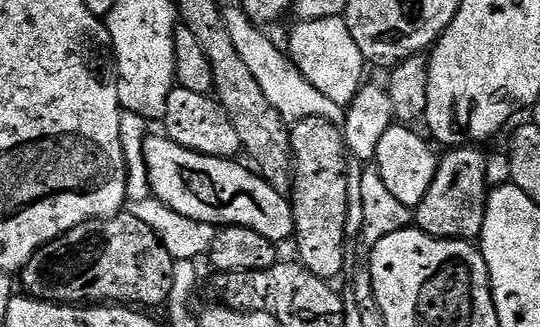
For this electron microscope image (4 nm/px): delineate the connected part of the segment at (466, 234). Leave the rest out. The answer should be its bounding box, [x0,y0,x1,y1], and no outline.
[415,144,491,239]

